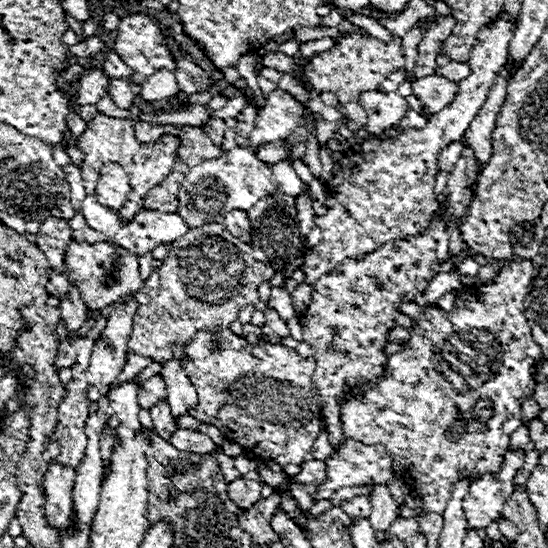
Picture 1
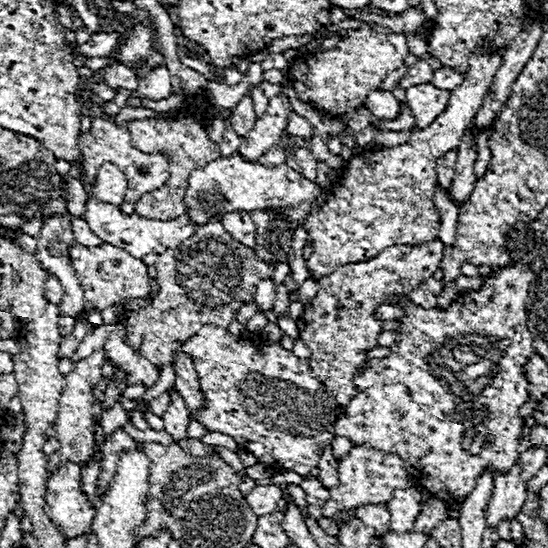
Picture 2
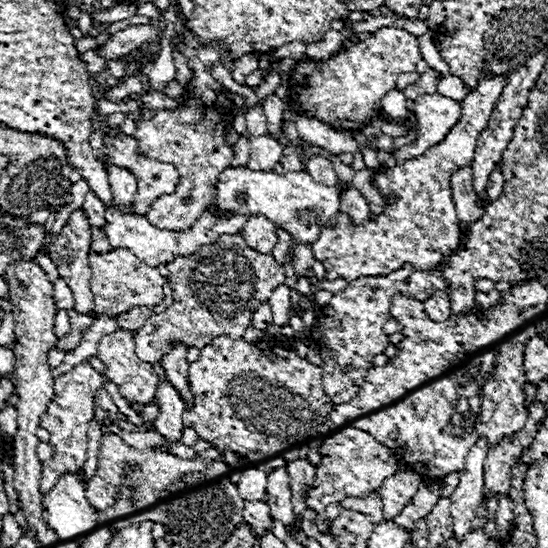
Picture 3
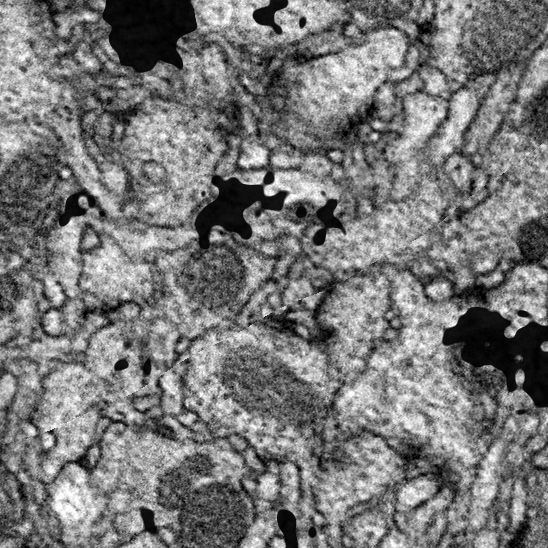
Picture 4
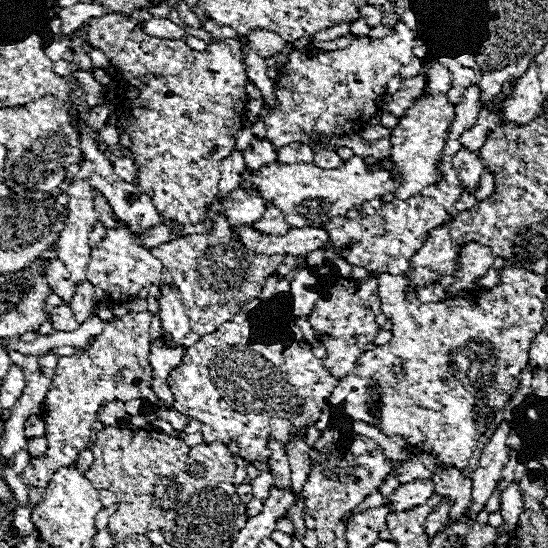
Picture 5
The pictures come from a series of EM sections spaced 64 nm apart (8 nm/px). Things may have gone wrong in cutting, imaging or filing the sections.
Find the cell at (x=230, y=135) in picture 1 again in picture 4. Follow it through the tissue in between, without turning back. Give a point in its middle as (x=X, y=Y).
(x=227, y=163)

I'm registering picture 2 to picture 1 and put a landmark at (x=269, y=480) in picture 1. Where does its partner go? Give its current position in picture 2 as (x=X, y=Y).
(x=284, y=490)

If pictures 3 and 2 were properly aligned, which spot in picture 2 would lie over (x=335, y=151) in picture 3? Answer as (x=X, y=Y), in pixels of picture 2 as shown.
(x=323, y=142)

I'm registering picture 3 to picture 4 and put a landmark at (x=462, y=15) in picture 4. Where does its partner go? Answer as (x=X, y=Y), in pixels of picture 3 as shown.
(x=473, y=17)

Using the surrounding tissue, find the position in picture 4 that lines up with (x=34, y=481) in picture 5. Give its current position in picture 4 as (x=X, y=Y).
(x=42, y=477)

